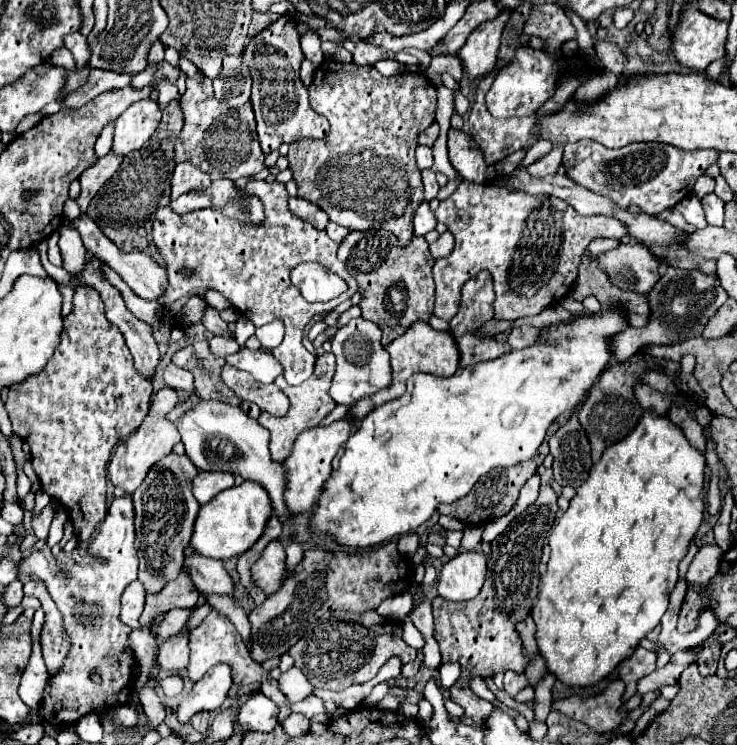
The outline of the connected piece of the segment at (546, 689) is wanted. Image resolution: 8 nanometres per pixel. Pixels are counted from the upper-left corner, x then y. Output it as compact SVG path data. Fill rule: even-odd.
M550 673L537 683L534 698L534 716L535 720L545 722L551 711L552 688L557 681L556 677Z

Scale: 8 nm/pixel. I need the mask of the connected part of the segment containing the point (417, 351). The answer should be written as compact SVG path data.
M417 320L415 324L411 324L411 328L399 336L397 340L393 340L391 344L385 346L385 350L391 354L391 368L393 368L393 384L389 390L381 390L369 398L361 398L353 410L349 412L349 416L361 420L365 414L369 414L373 408L389 402L389 400L395 400L399 396L403 396L405 392L405 382L411 374L417 374L417 372L429 372L429 374L437 374L437 376L453 376L459 368L459 346L455 342L455 338L451 338L449 330L443 332L443 330L433 330L427 322L421 322Z

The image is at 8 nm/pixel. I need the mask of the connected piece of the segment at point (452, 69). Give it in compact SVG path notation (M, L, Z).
M445 54L445 56L437 56L435 60L433 60L433 64L435 64L435 74L441 74L441 72L449 72L457 82L461 82L461 78L463 78L463 68L461 68L461 60L457 58L457 56L453 56L453 54Z

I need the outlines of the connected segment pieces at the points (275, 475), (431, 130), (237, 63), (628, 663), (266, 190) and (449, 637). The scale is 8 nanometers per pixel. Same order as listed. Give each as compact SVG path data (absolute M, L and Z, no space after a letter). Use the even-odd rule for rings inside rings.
M201 400L201 404L193 410L189 410L179 422L177 422L181 442L185 444L185 454L191 456L191 462L199 470L223 470L243 476L245 480L257 480L259 484L269 484L271 502L275 508L275 514L281 524L289 524L295 516L287 512L287 502L283 502L283 488L287 488L287 482L283 480L283 462L271 460L269 452L269 432L247 412L235 406L227 406L215 400Z
M434 122L429 128L421 132L418 136L418 145L432 147L440 134L440 127Z
M227 56L223 60L223 70L213 80L213 88L215 98L223 100L223 104L229 104L231 108L239 108L249 102L251 76L239 56Z
M635 648L633 656L619 662L619 678L625 682L625 694L623 694L623 702L627 702L633 694L635 694L635 686L637 686L637 680L651 674L655 670L655 660L657 660L657 654L653 650L645 650L645 648Z
M253 180L245 186L245 194L261 198L265 206L265 220L261 226L239 224L237 220L225 218L219 210L211 208L195 210L189 214L175 214L167 206L155 212L153 242L161 250L169 274L169 286L157 302L171 304L183 296L189 296L191 292L205 296L207 290L217 290L255 326L281 320L285 324L285 338L271 352L281 362L285 380L297 386L313 374L315 364L315 356L303 346L301 332L307 328L315 314L327 314L343 300L349 300L357 292L357 282L337 260L339 244L331 240L325 230L317 230L313 224L307 224L307 220L299 220L287 208L285 184ZM301 262L317 262L335 272L347 282L347 292L329 302L307 302L289 278L291 270Z
M541 486L539 498L523 514L513 518L513 522L491 542L491 554L487 560L487 578L481 594L467 602L449 602L443 598L433 600L435 618L435 638L441 646L443 662L457 660L461 664L459 680L449 688L451 700L461 704L463 710L475 710L477 696L469 688L471 678L493 678L495 674L505 674L507 670L523 672L529 658L523 650L523 640L517 632L517 622L523 622L539 594L539 562L541 546L547 538L557 512L557 494L549 486Z

